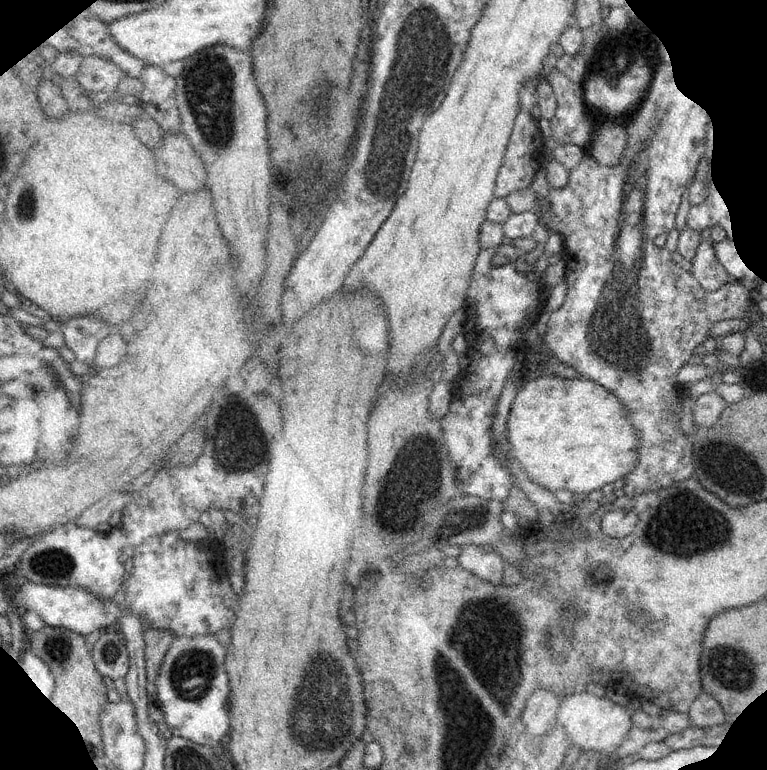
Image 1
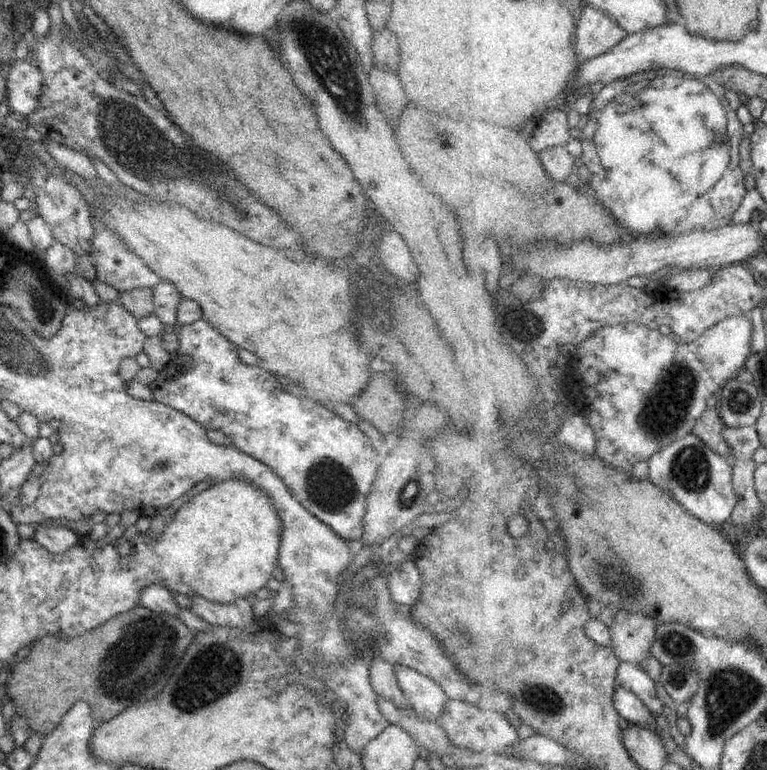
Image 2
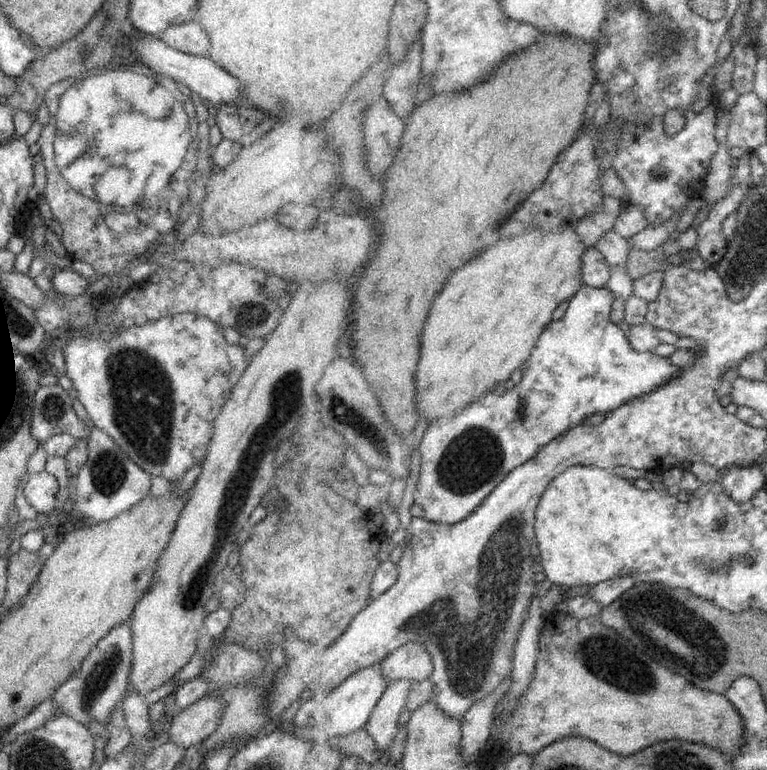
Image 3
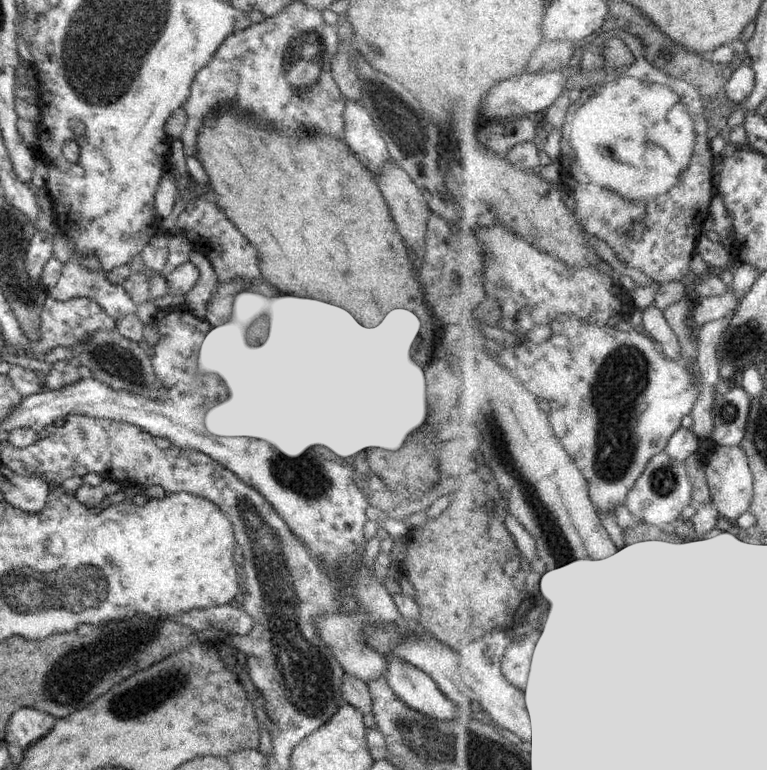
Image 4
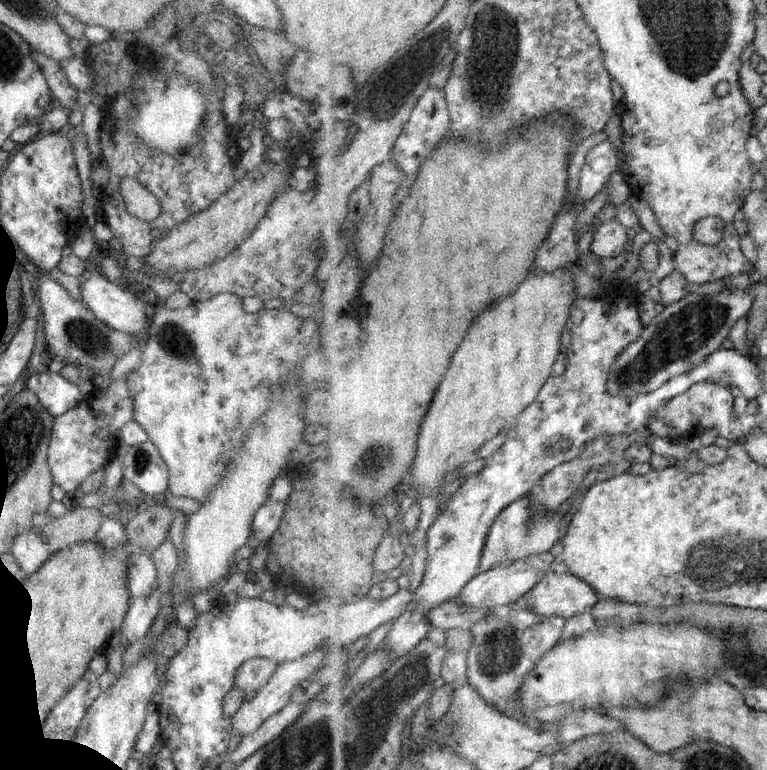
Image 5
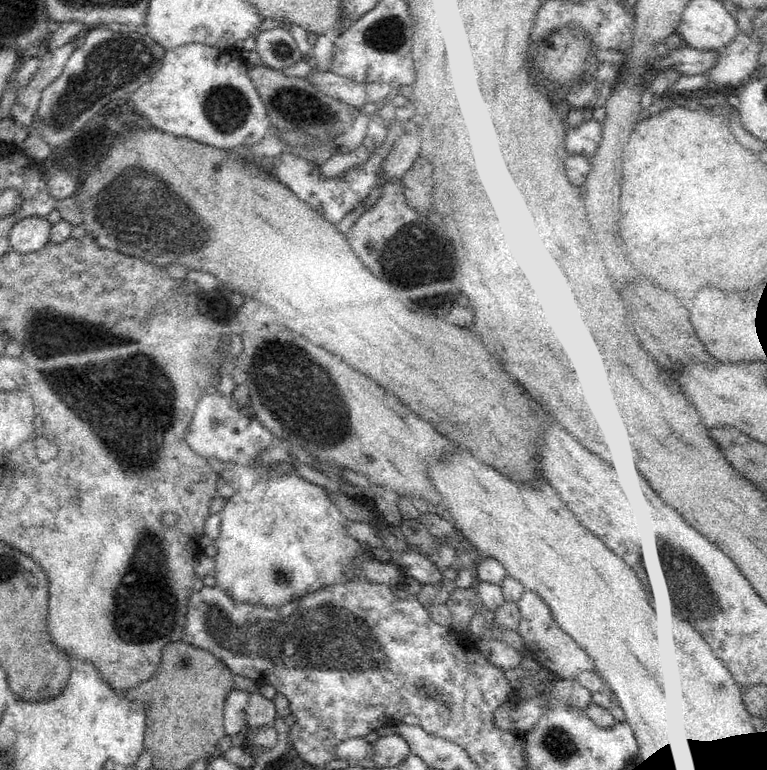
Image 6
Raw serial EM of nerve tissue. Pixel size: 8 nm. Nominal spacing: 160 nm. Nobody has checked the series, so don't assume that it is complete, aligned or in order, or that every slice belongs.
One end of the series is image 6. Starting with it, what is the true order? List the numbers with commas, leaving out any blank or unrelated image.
6, 1, 2, 3, 4, 5

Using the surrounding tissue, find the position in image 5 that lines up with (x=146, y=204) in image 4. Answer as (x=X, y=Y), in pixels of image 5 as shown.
(x=649, y=175)

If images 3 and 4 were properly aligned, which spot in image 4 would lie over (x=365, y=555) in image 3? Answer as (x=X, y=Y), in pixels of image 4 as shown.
(x=413, y=566)

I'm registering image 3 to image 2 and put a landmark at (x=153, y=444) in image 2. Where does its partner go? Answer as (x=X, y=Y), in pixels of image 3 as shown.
(x=637, y=411)

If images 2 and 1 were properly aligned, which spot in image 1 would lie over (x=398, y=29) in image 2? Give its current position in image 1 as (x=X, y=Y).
(x=146, y=148)

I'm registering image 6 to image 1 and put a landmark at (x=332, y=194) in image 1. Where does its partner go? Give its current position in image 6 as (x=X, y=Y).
(x=592, y=452)

